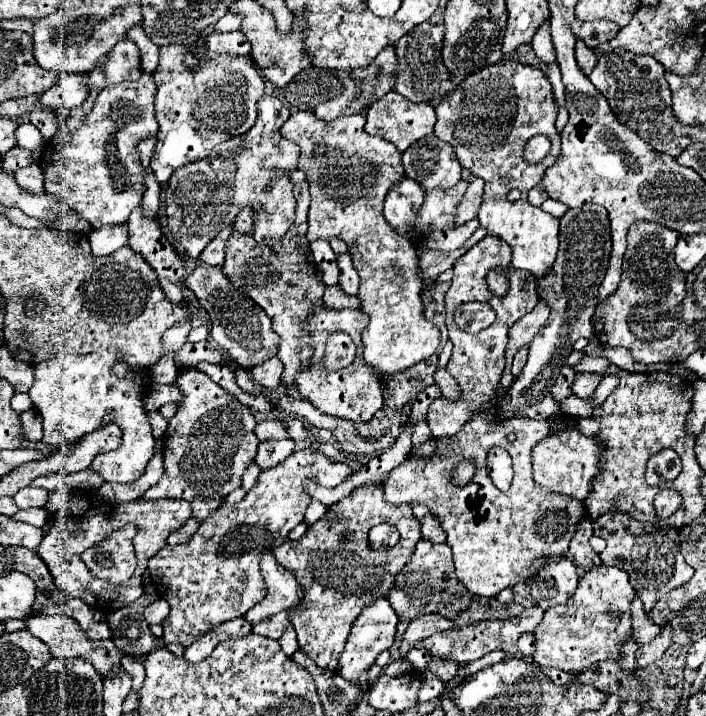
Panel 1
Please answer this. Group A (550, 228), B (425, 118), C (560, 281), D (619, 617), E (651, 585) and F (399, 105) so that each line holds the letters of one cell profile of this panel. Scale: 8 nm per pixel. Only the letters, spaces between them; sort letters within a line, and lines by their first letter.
A
B F
C
D
E

